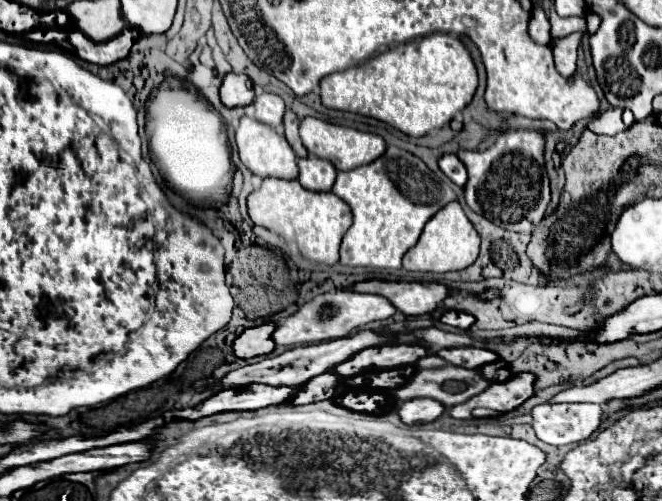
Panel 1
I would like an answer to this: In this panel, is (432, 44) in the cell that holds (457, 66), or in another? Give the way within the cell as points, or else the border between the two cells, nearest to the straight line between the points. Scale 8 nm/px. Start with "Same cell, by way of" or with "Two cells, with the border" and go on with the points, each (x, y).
Same cell, by way of (458, 63)

